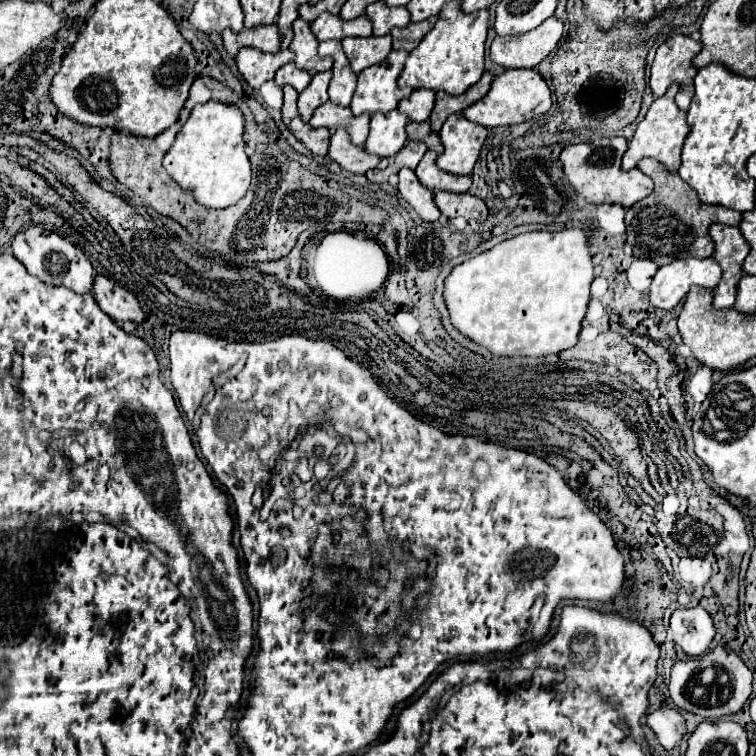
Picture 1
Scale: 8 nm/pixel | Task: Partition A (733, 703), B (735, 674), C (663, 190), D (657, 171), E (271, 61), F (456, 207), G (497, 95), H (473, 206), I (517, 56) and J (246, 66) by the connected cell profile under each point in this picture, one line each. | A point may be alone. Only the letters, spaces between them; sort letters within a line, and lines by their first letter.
A B
C D
E J
F H
G
I

